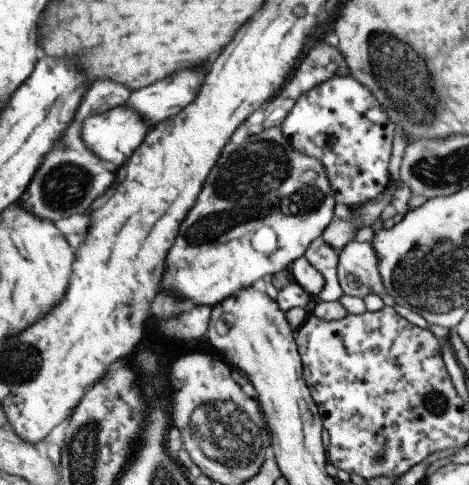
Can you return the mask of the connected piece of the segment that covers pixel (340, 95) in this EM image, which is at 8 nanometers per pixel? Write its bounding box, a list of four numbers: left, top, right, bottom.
[281,75,395,209]

